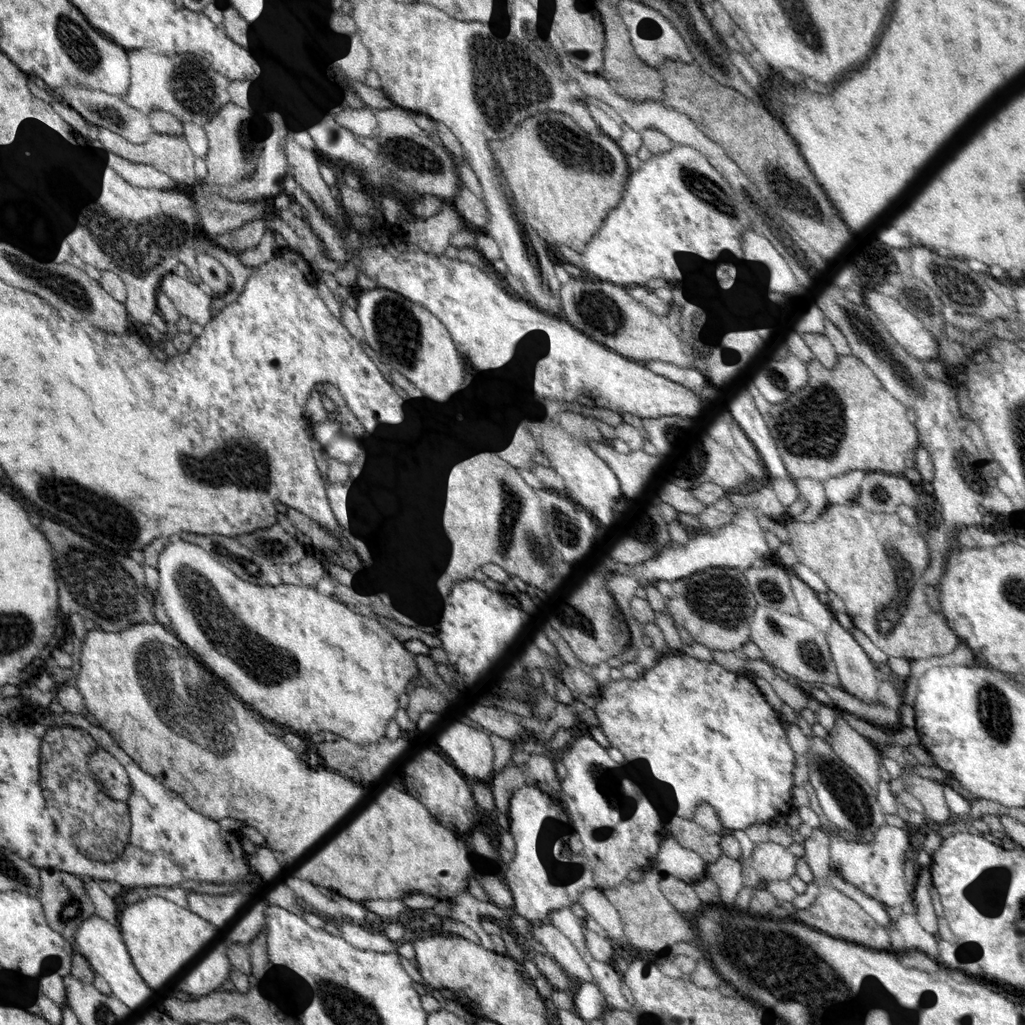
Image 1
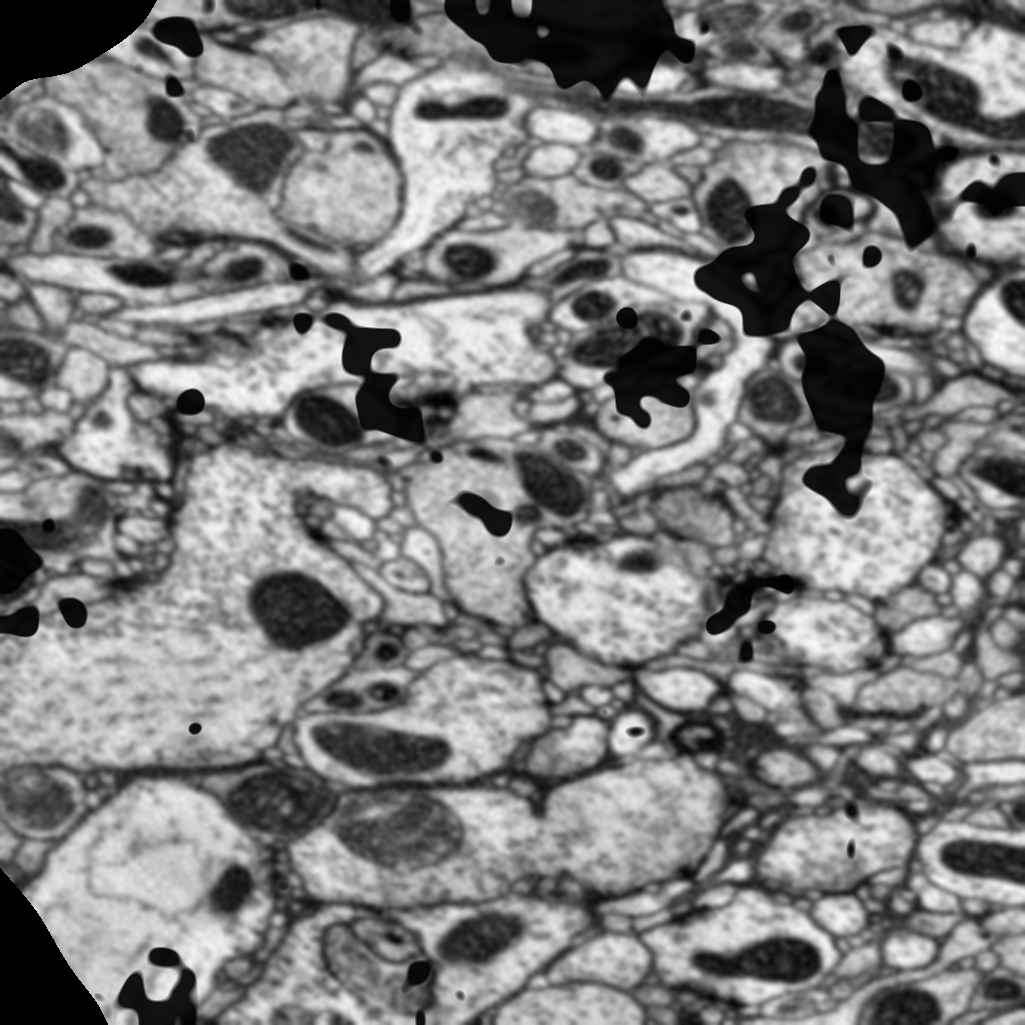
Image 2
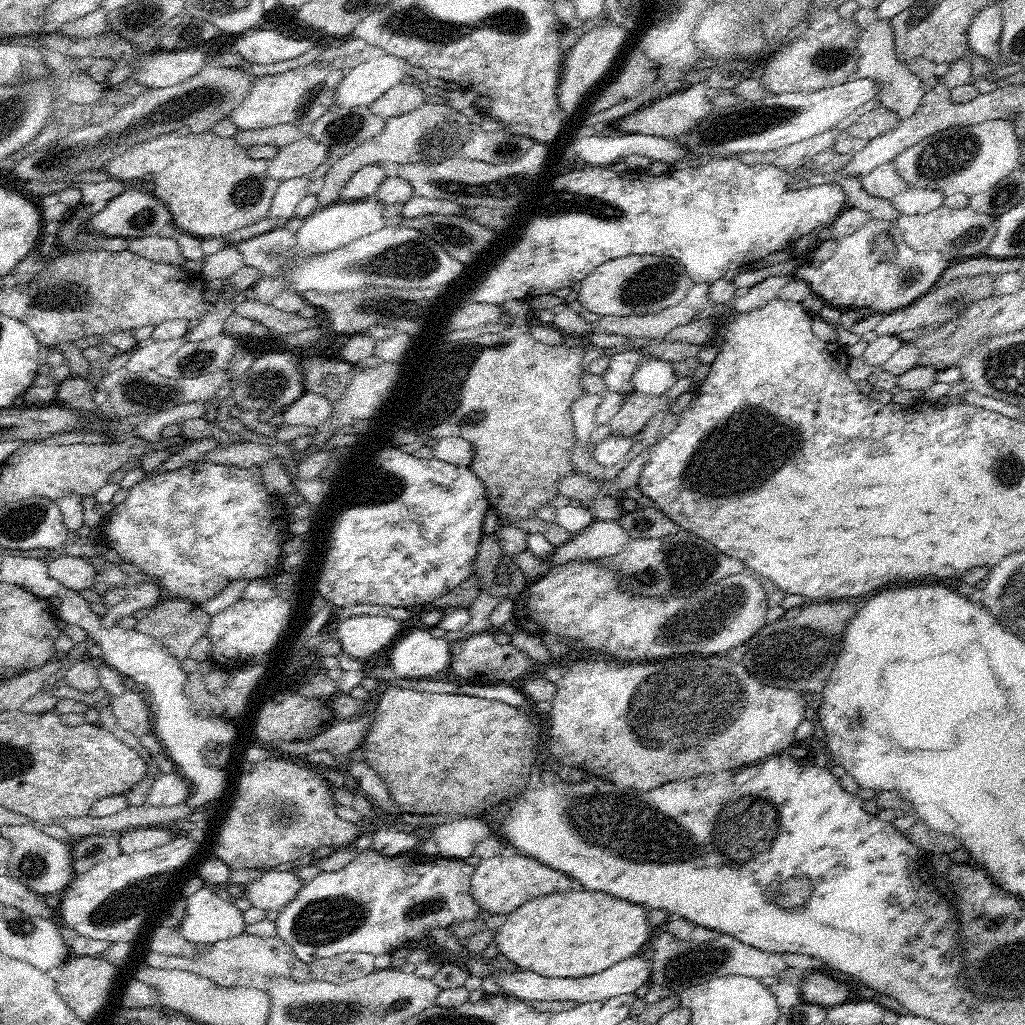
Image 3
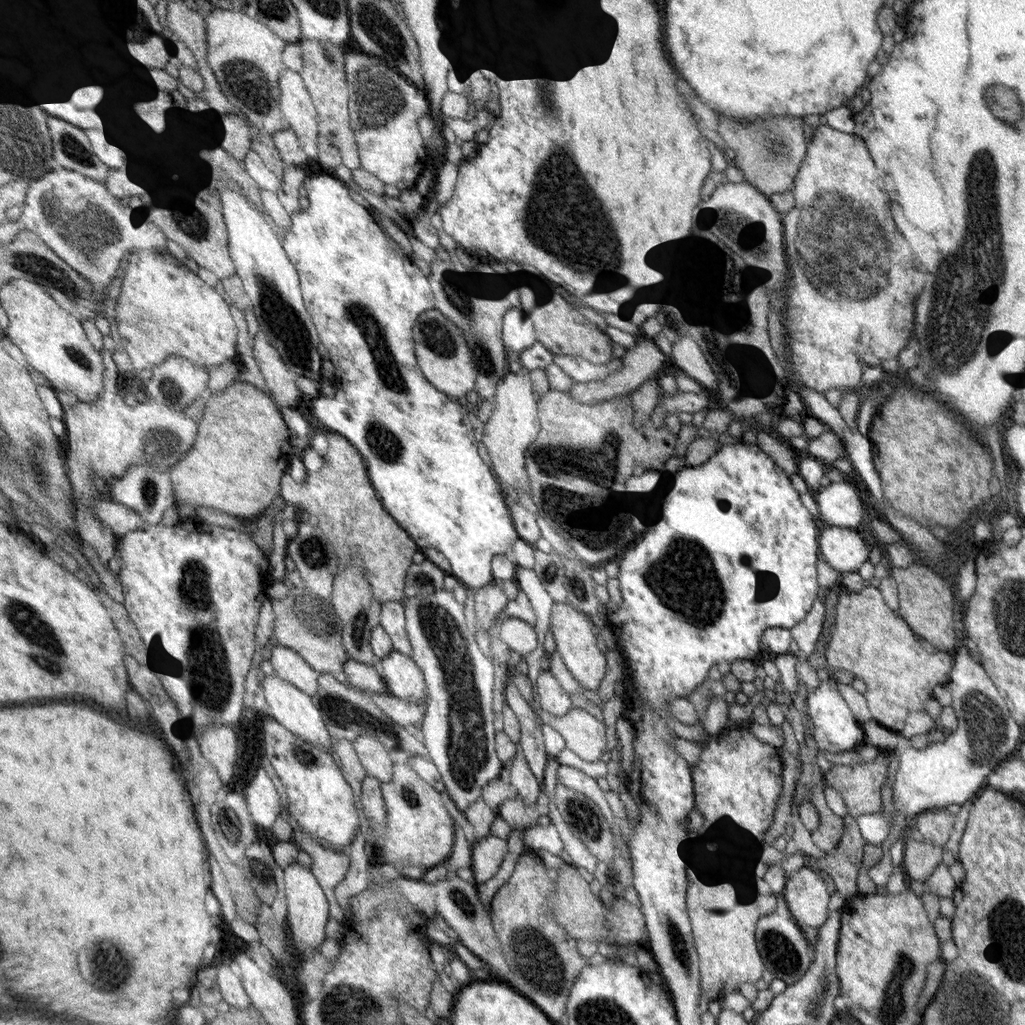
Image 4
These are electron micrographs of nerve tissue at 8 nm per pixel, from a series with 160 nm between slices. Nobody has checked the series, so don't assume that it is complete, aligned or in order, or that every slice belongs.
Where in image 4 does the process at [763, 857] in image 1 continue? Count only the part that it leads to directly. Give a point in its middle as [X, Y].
[805, 896]

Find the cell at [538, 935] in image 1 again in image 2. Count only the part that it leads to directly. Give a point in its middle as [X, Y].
[875, 763]

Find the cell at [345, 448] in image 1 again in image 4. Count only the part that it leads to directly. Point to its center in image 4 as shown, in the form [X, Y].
[520, 330]

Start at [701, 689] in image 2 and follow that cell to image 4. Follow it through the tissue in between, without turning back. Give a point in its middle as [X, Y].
[844, 551]

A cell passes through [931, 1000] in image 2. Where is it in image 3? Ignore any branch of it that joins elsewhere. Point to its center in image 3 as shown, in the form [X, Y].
[240, 1009]

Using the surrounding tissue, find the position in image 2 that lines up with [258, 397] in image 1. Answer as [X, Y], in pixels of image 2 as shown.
[264, 557]

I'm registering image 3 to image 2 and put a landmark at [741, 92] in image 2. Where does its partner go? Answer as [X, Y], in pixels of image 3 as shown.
[207, 75]

